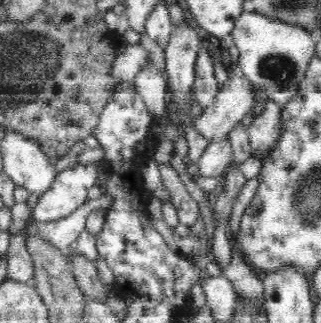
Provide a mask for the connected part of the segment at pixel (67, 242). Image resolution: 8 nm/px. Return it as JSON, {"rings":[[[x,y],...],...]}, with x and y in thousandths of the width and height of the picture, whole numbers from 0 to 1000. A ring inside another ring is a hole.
{"rings":[[[321,598],[302,616],[265,619],[221,663],[184,681],[131,687],[109,700],[87,687],[78,715],[115,721],[131,743],[153,749],[174,774],[206,783],[212,771],[231,765],[246,724],[265,715],[265,681],[283,653],[308,644],[330,653],[349,625],[352,613],[333,613],[333,598]]]}

